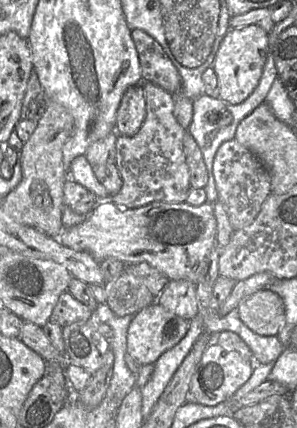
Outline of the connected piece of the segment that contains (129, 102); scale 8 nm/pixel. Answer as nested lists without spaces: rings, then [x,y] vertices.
[[[141,84],[129,87],[122,96],[116,113],[116,133],[134,136],[146,116],[146,101]]]

